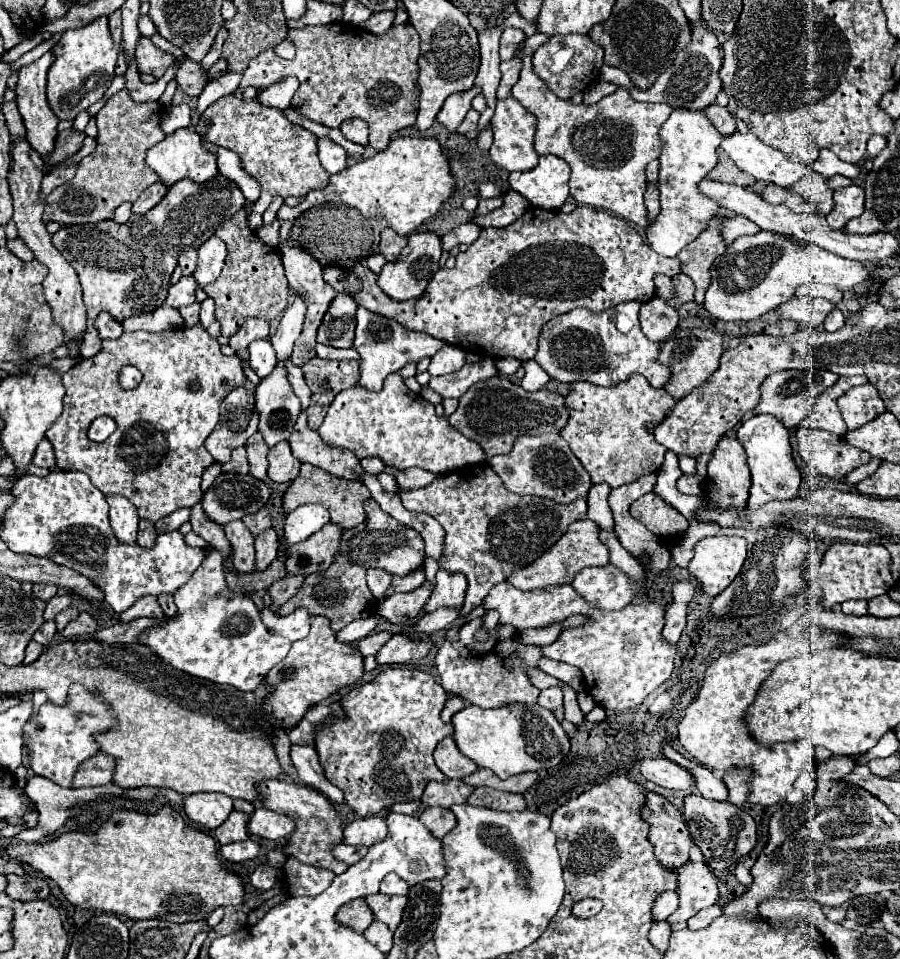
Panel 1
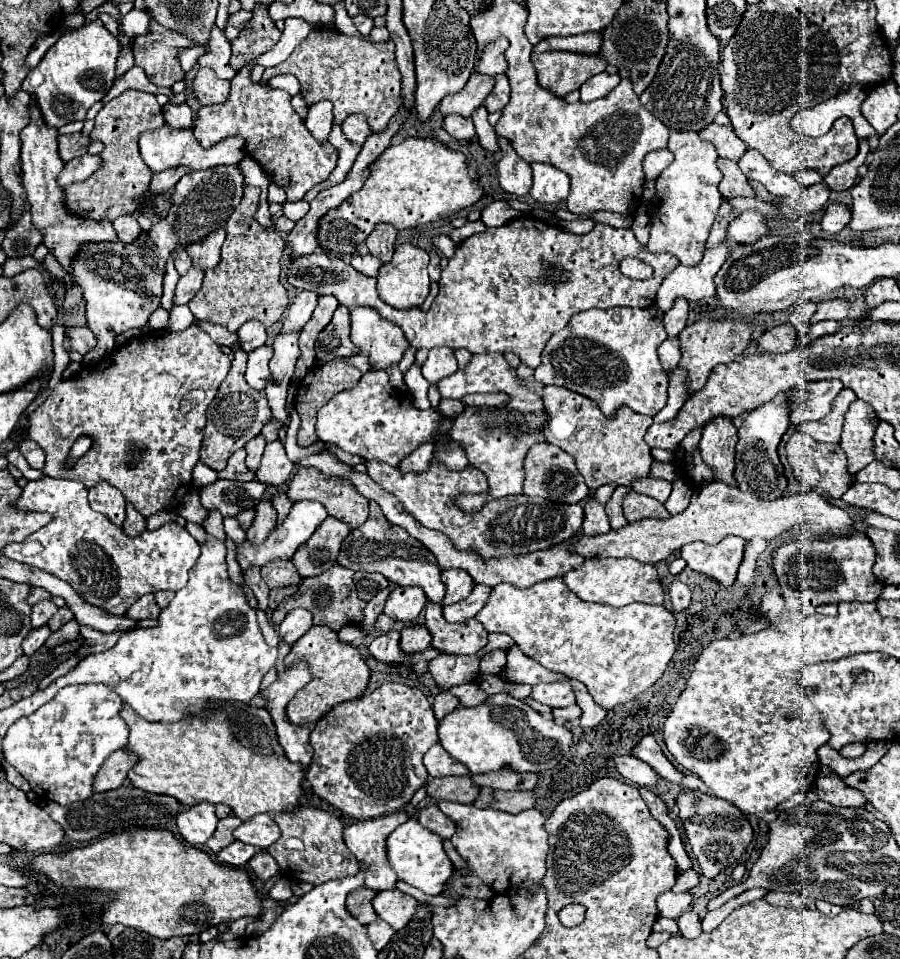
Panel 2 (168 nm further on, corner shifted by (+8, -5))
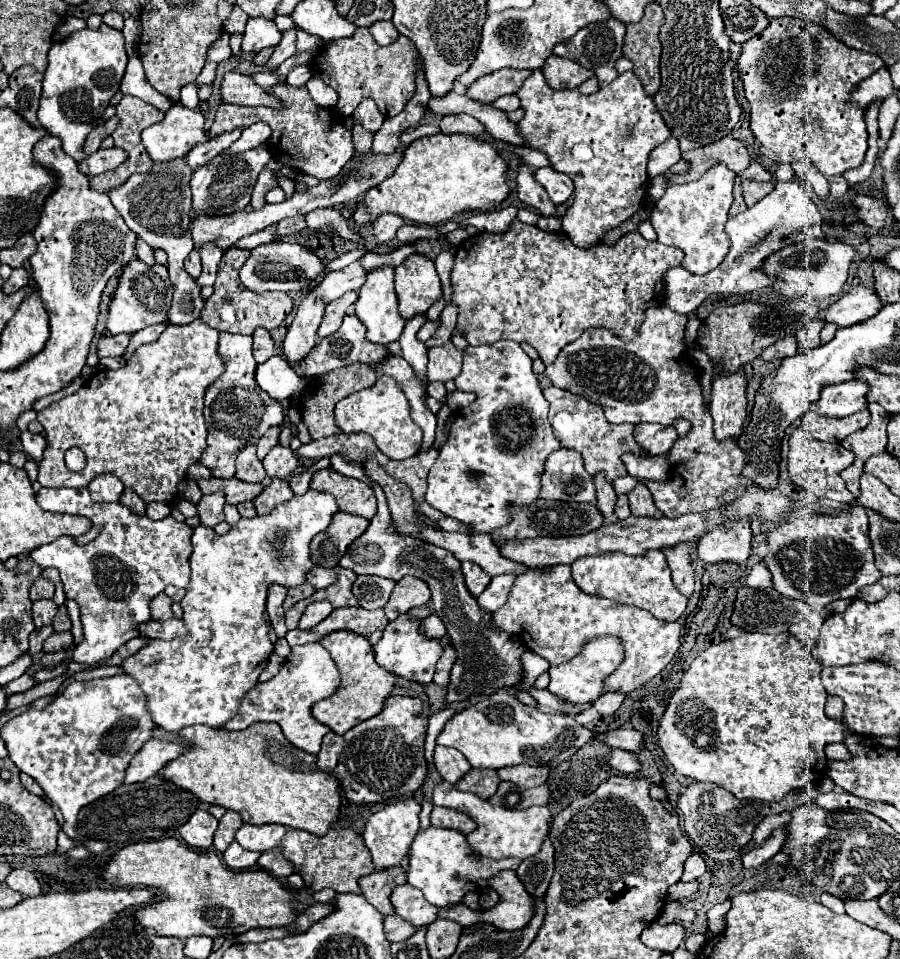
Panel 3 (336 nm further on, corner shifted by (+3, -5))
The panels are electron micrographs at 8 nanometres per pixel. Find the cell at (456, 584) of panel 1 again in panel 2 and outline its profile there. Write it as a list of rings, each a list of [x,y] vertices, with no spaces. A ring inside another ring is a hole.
[[[461,568],[443,570],[441,576],[447,586],[447,596],[445,596],[443,604],[455,604],[459,600],[465,600],[469,596],[469,592],[475,588],[473,578],[467,572],[463,572]]]

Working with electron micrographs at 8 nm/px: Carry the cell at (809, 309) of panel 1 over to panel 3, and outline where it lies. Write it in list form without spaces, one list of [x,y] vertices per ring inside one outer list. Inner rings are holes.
[[[856,286],[848,294],[840,296],[834,304],[826,308],[826,322],[834,322],[838,326],[852,326],[862,320],[868,320],[882,308],[880,298],[872,288]]]

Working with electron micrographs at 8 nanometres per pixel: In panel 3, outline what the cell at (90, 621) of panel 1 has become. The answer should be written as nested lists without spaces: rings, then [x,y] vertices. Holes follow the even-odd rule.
[[[60,632],[60,634],[52,634],[50,638],[46,638],[44,642],[44,652],[58,652],[64,648],[70,648],[74,644],[74,636],[70,632]]]

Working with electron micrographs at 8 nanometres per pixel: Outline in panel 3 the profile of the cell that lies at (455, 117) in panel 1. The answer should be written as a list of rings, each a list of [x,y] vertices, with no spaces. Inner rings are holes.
[[[496,70],[470,84],[466,88],[466,94],[480,104],[492,104],[492,100],[496,100],[498,96],[516,94],[516,88],[520,88],[522,80],[528,76],[530,70]]]

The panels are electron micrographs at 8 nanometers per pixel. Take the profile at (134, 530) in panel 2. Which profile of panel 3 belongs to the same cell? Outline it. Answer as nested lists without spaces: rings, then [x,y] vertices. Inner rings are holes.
[[[124,490],[124,494],[122,494],[122,498],[120,498],[120,504],[122,506],[126,506],[126,508],[130,508],[136,516],[146,516],[146,504],[140,500],[140,496],[136,496],[132,490]]]

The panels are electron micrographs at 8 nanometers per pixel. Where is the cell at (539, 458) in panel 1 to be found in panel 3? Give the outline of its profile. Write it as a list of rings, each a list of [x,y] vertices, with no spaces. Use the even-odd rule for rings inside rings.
[[[560,448],[546,458],[540,498],[564,502],[596,502],[592,476],[584,470],[582,456],[578,452]]]

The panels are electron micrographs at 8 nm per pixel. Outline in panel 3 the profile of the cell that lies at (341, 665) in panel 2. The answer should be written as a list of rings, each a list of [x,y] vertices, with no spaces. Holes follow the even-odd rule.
[[[338,630],[338,632],[330,632],[330,636],[324,636],[320,640],[320,644],[330,652],[332,660],[336,660],[336,666],[340,672],[340,686],[332,696],[328,696],[312,706],[312,716],[318,722],[324,722],[332,732],[346,734],[352,726],[356,726],[380,712],[384,698],[390,696],[390,690],[396,684],[396,676],[376,664],[374,650],[370,646],[368,638],[364,638],[360,634],[354,634],[348,630]]]

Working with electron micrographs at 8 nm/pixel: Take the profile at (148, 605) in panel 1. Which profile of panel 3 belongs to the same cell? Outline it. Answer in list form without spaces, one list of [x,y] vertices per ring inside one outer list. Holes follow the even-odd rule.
[[[162,592],[158,594],[152,602],[150,602],[150,614],[152,614],[152,620],[168,620],[172,618],[172,600]]]

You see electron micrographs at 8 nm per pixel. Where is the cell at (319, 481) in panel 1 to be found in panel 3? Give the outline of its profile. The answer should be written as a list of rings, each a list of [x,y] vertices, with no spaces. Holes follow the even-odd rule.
[[[334,468],[318,470],[312,476],[310,488],[316,492],[328,492],[336,498],[338,508],[348,514],[358,514],[366,520],[370,520],[376,514],[376,498],[372,490],[354,478],[348,478]]]

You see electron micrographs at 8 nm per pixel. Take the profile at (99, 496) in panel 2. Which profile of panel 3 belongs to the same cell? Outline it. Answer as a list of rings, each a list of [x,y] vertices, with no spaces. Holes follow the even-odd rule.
[[[100,474],[90,482],[88,490],[90,490],[90,498],[94,502],[108,504],[108,502],[120,500],[120,496],[124,492],[124,484],[114,474]]]

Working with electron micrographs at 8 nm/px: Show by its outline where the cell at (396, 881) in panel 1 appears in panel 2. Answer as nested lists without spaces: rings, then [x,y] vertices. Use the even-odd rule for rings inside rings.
[[[395,812],[395,814],[385,814],[381,818],[371,818],[371,820],[359,820],[351,826],[345,828],[345,844],[347,848],[353,852],[353,856],[357,860],[361,860],[366,864],[367,872],[365,877],[365,886],[377,892],[383,890],[393,890],[397,876],[393,872],[393,868],[387,864],[387,848],[385,848],[385,840],[389,836],[389,832],[393,832],[399,824],[405,824],[407,820],[411,820],[413,814],[409,812]]]

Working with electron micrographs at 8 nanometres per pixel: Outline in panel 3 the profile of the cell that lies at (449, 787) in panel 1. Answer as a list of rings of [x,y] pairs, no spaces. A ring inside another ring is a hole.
[[[472,768],[464,778],[460,778],[454,786],[458,790],[464,790],[464,792],[472,792],[480,798],[490,798],[496,788],[498,788],[500,780],[496,776],[496,770],[490,770],[490,768]]]

